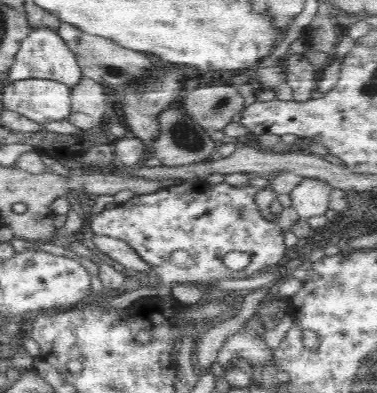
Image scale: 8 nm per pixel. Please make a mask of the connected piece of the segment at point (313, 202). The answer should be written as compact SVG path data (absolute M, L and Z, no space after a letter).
M303 177L290 192L292 206L303 219L311 216L321 216L329 209L329 199L332 186L321 180Z

